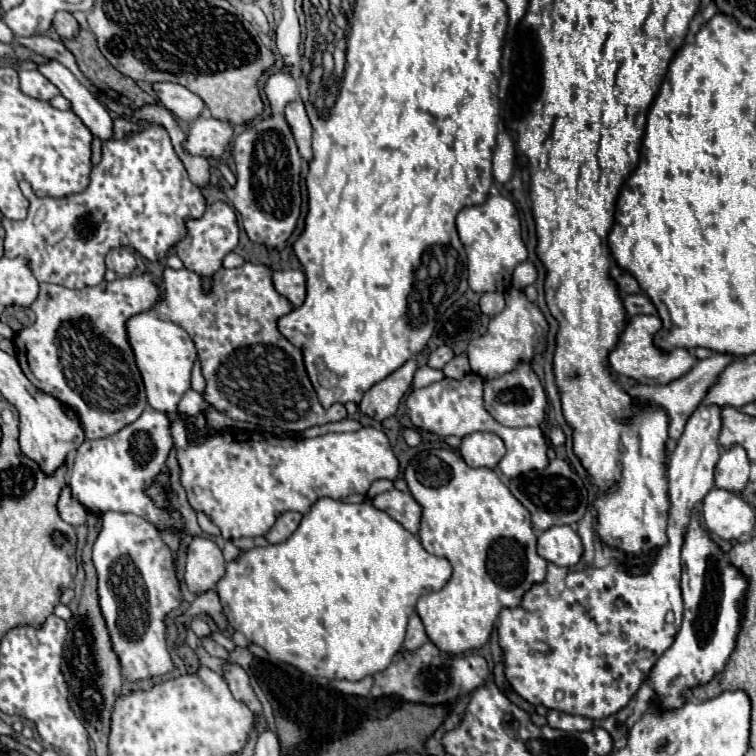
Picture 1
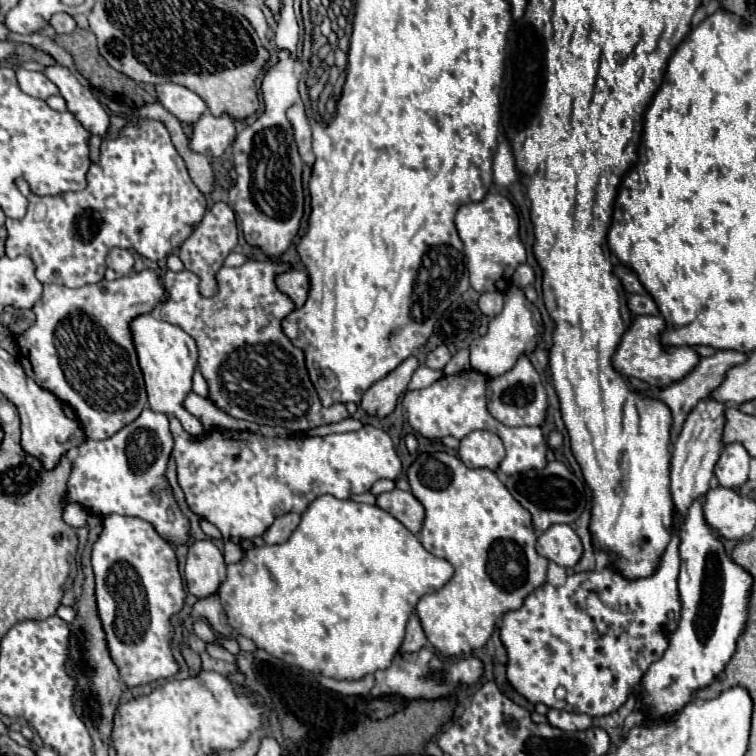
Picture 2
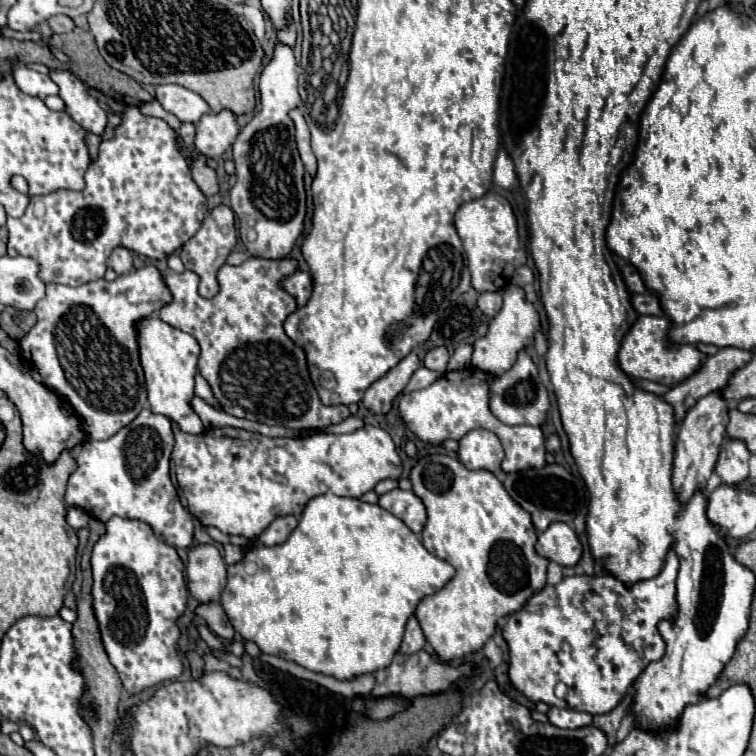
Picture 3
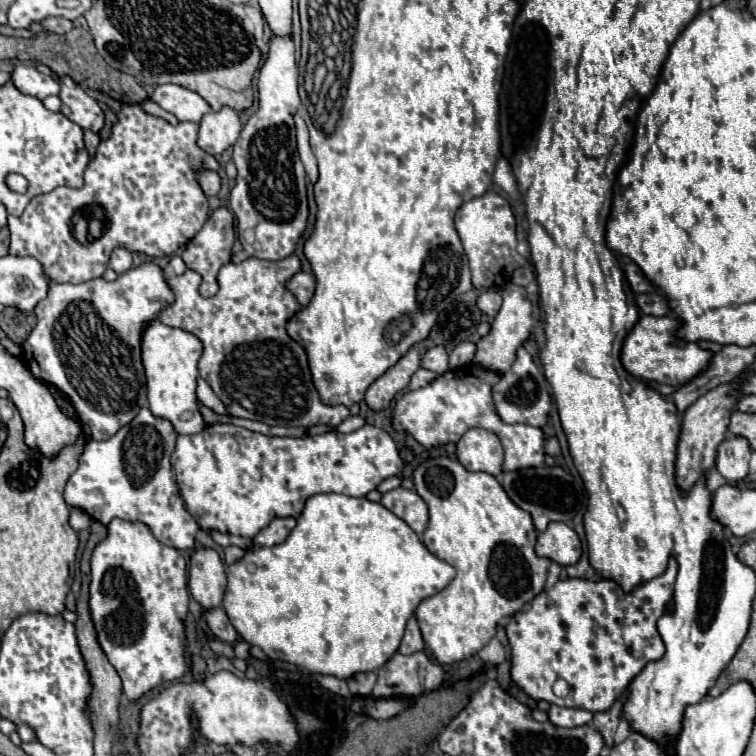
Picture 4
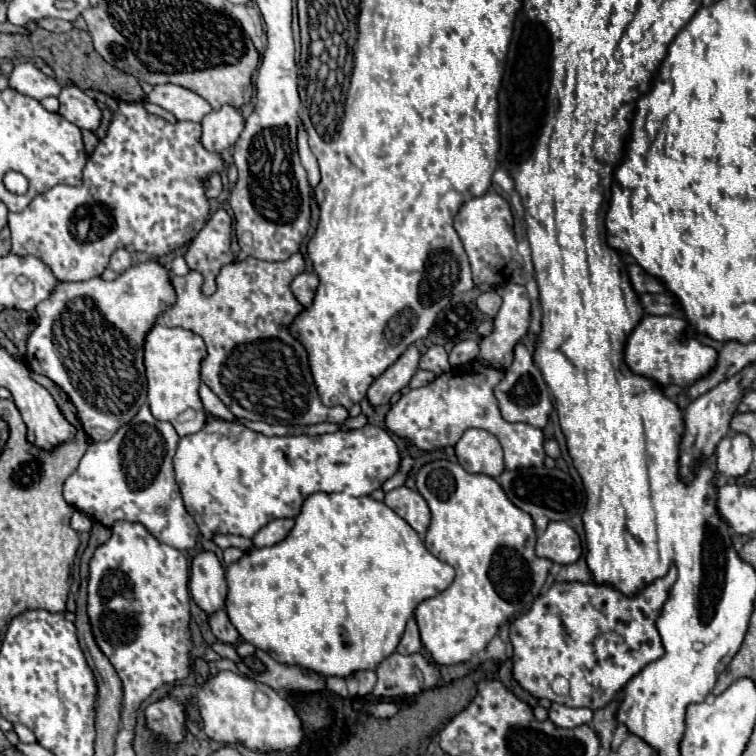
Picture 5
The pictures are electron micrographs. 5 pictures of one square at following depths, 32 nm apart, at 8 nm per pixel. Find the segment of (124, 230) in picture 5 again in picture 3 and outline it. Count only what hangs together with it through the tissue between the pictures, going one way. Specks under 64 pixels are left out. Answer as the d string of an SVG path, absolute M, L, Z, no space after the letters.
M128 106L122 114L122 124L116 126L114 130L114 138L112 140L102 140L100 144L100 150L98 150L98 158L90 162L88 170L86 170L86 186L84 190L56 190L52 194L46 194L46 196L34 196L30 198L30 204L24 212L22 218L8 218L8 230L10 230L10 240L8 240L8 256L30 256L30 258L36 258L36 262L40 262L40 278L44 278L44 282L56 282L56 284L68 284L68 286L80 286L84 282L92 282L92 280L98 280L104 276L106 272L106 260L110 256L110 252L118 246L124 246L128 250L134 250L138 254L144 254L152 260L162 260L174 252L178 252L202 226L206 214L208 214L208 206L206 206L206 196L200 192L200 188L196 186L196 182L192 180L192 174L190 174L190 166L188 166L188 158L182 154L180 146L178 146L178 140L192 152L198 154L198 150L194 148L194 136L196 136L196 126L186 122L186 124L180 124L178 130L170 128L164 120L160 118L152 118L152 116L144 116L140 112L138 106Z

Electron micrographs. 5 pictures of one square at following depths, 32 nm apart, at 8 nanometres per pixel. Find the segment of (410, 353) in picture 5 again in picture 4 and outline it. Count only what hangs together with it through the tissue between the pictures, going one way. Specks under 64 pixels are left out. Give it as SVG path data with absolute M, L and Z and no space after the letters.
M410 348L392 368L388 368L368 390L366 404L372 410L382 410L390 406L392 398L404 390L412 378L412 374L420 368L420 354L416 348Z

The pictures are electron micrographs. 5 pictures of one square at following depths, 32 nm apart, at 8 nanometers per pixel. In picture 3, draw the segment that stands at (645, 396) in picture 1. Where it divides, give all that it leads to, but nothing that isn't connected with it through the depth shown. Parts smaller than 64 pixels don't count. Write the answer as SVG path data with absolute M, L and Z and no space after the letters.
M734 346L720 348L720 352L710 356L694 376L672 386L670 392L664 394L664 400L674 406L676 420L682 422L684 414L698 402L698 398L726 386L732 374L752 360L752 354L752 350L740 350Z

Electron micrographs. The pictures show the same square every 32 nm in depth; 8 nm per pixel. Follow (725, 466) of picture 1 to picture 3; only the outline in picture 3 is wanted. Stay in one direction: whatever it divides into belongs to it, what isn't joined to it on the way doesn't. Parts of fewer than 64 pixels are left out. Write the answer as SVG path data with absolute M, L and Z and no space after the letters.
M726 440L720 446L720 456L716 462L716 472L728 486L738 486L748 478L750 452L744 440Z

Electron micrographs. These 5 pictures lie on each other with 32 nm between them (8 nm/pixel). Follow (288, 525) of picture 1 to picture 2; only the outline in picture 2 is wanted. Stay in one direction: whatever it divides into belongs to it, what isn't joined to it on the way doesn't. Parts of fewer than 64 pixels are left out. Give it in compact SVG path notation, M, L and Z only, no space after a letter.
M284 514L280 518L274 520L274 524L262 534L262 540L266 544L280 544L280 542L286 542L292 534L292 530L298 526L300 522L300 516L298 514Z

